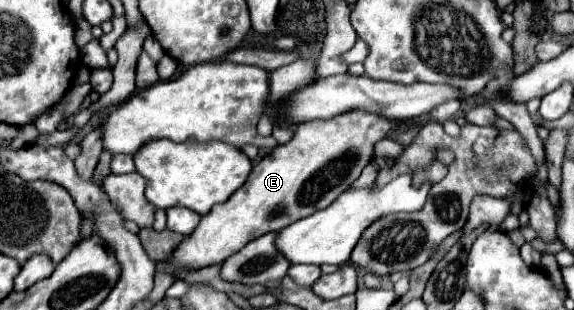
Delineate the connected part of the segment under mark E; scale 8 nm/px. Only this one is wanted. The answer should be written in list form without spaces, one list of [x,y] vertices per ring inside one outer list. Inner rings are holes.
[[[351,110],[329,120],[309,120],[299,124],[293,138],[283,146],[275,146],[271,154],[267,154],[257,166],[253,166],[247,182],[227,202],[211,208],[211,212],[201,218],[195,232],[177,246],[177,250],[171,256],[171,262],[159,264],[157,270],[175,274],[177,268],[203,268],[219,264],[227,260],[231,254],[239,252],[245,244],[249,244],[249,240],[255,240],[267,232],[279,232],[285,226],[301,220],[303,216],[311,216],[327,208],[361,176],[363,168],[373,160],[375,144],[387,138],[397,128],[397,124],[399,120],[391,120],[365,110]]]

